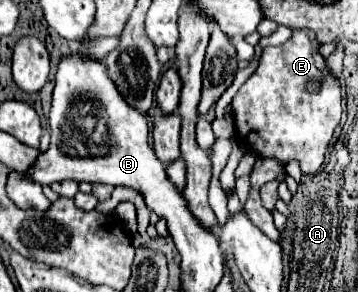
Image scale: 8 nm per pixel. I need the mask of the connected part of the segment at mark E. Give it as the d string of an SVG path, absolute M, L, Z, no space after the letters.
M292 29L292 37L278 46L267 46L262 51L256 71L246 79L232 99L234 123L238 129L238 139L246 147L256 149L262 157L278 157L282 163L296 159L302 173L310 175L320 169L324 155L336 125L342 115L342 93L336 77L330 75L324 57L318 53L318 43L310 29Z

